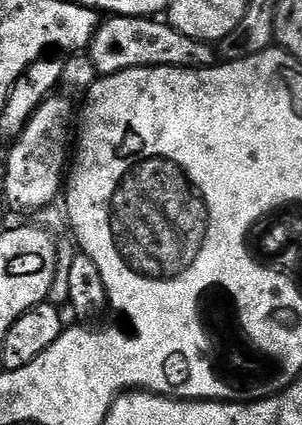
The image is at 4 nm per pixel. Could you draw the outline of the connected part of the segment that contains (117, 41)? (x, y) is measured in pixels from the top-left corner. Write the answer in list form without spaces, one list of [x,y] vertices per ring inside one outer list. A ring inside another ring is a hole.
[[[110,16],[103,19],[94,36],[94,43],[88,49],[88,55],[96,66],[99,76],[120,74],[120,70],[133,68],[212,68],[216,63],[216,48],[213,43],[193,40],[176,30],[169,22],[149,16]]]

